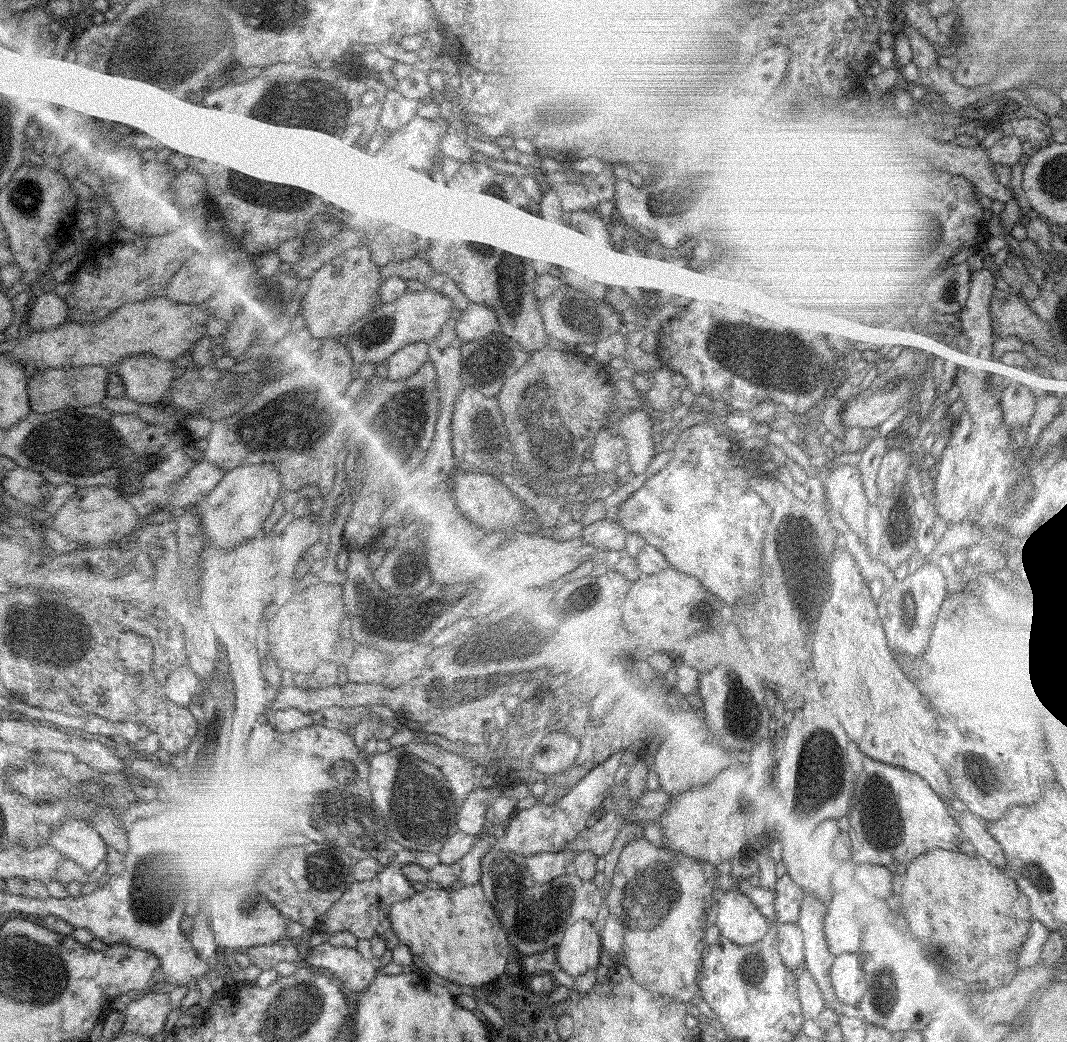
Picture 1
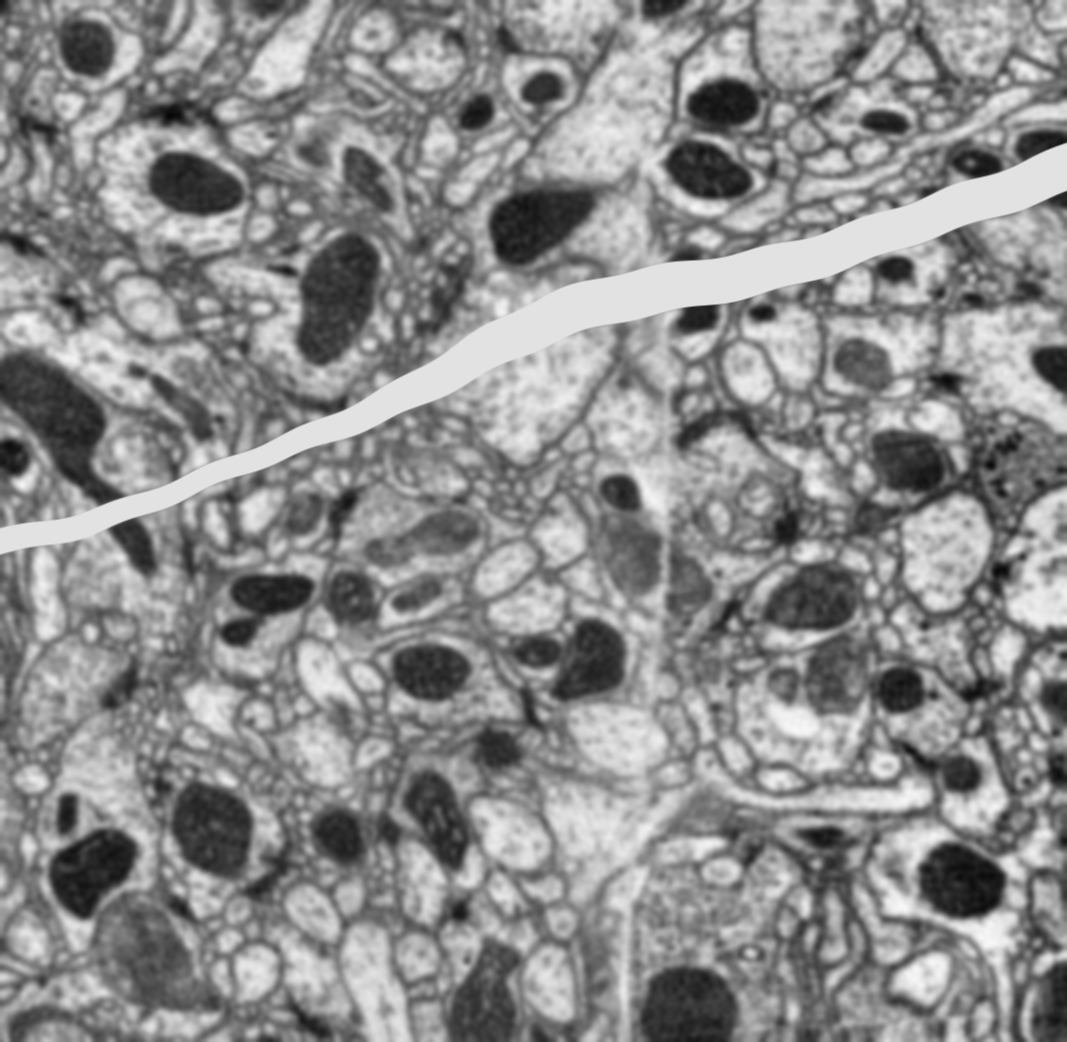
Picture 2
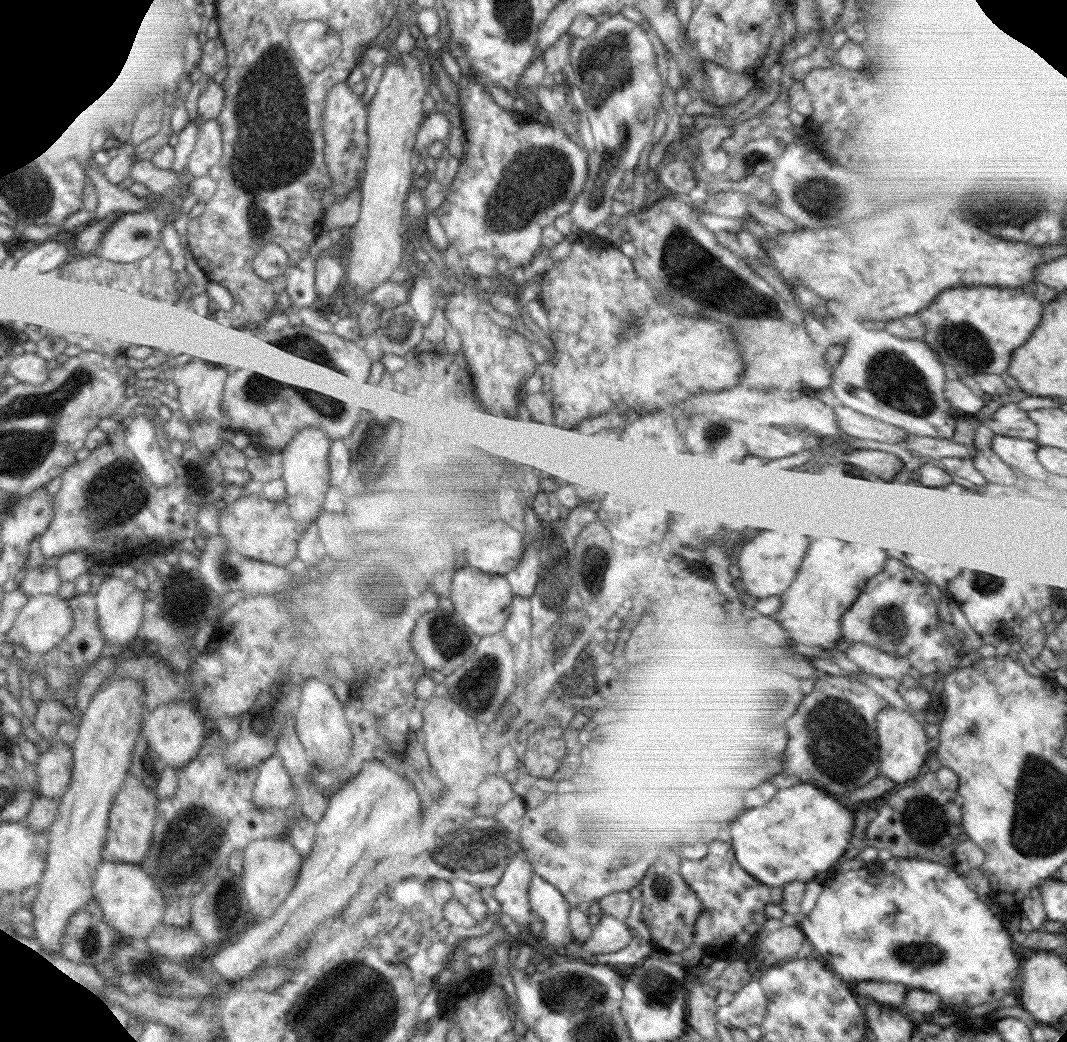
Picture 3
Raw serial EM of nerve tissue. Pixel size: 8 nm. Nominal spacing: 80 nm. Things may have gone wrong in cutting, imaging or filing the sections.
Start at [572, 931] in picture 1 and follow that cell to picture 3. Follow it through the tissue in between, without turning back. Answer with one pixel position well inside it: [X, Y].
[904, 748]

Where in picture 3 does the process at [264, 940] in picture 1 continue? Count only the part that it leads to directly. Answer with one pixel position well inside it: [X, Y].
[654, 1006]

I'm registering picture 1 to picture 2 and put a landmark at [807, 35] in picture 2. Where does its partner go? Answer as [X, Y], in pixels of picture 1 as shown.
[959, 912]

